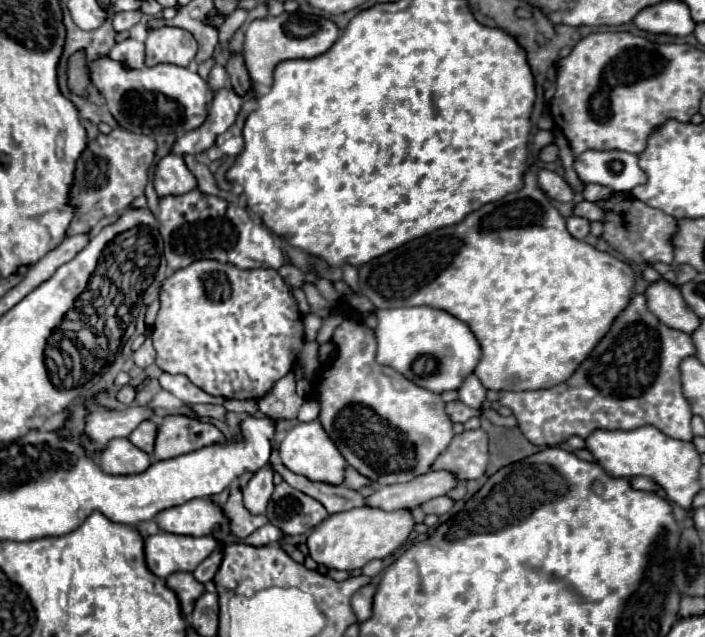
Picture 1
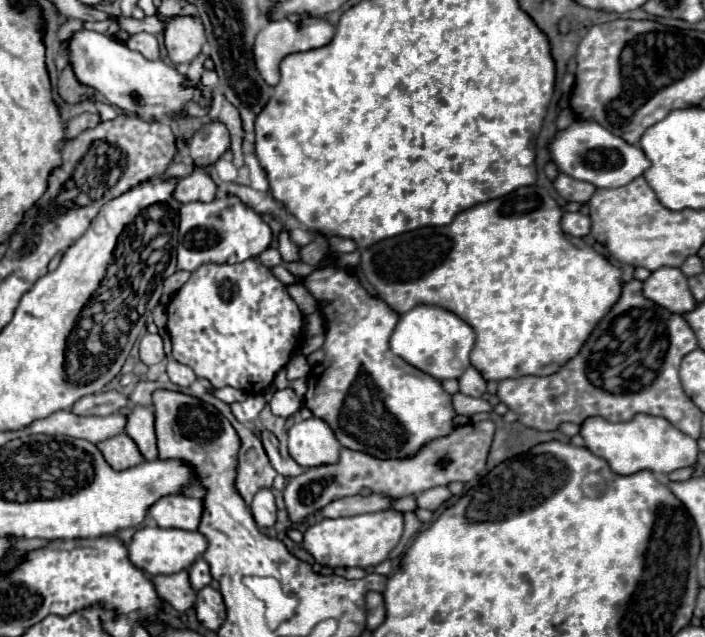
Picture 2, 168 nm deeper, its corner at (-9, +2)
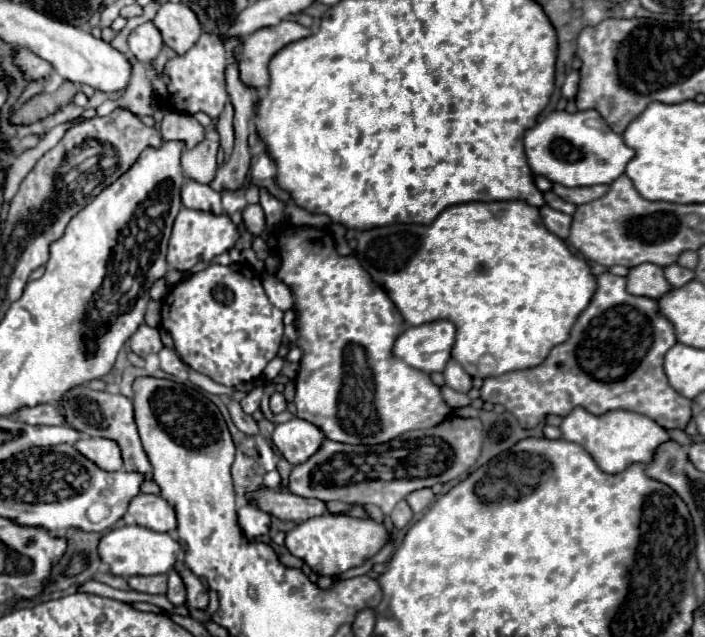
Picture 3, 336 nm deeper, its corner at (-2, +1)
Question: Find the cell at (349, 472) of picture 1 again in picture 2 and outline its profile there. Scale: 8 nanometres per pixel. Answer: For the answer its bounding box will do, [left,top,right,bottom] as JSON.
[284,420,494,524]

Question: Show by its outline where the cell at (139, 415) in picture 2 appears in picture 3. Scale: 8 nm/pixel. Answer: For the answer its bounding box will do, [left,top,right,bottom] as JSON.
[59,385,151,481]

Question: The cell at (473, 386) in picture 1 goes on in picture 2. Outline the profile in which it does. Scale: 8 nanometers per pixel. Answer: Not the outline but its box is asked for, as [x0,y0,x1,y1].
[460,368,486,398]

